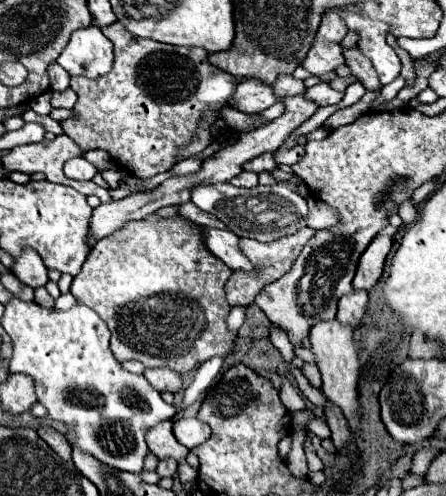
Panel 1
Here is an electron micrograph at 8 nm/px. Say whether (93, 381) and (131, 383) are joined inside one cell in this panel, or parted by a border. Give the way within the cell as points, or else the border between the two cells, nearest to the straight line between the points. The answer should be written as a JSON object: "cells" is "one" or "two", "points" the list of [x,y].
{"cells":"one","points":[[113,379]]}

